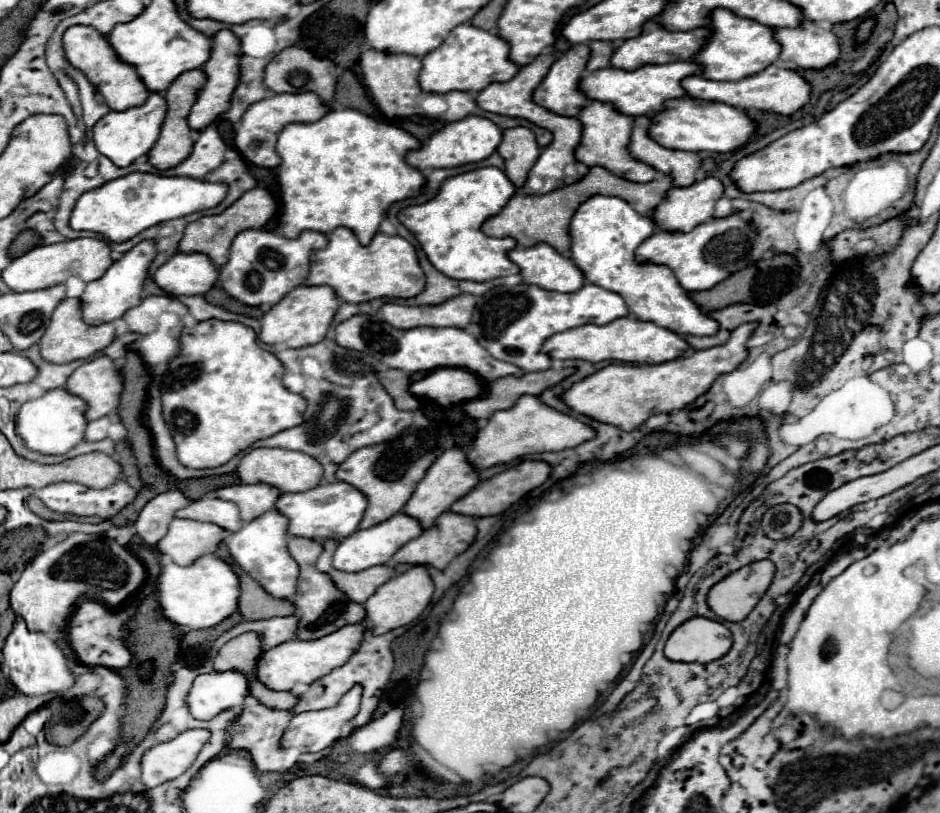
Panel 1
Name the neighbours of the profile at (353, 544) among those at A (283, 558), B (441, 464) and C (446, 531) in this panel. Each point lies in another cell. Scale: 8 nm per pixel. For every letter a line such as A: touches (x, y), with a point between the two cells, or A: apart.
A: apart
B: touches (413, 519)
C: touches (406, 542)

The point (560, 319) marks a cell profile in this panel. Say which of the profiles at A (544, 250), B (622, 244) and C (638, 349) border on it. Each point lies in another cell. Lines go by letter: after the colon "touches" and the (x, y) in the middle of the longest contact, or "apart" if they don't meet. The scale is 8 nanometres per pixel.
A: touches (550, 289)
B: touches (611, 291)
C: touches (575, 327)

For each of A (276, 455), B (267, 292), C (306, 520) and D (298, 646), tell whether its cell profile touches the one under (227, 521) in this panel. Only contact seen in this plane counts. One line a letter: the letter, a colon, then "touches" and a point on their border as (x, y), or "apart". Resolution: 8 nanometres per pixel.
A: apart
B: apart
C: apart
D: apart

